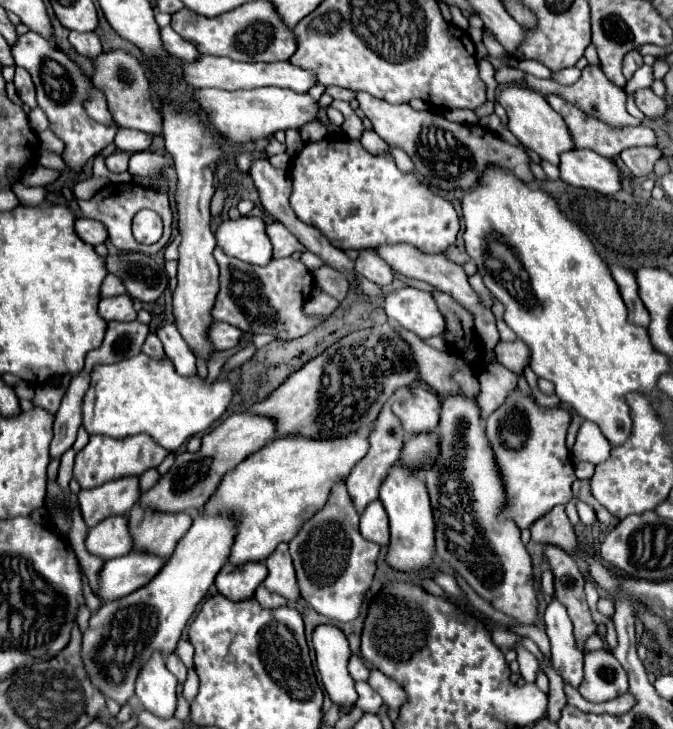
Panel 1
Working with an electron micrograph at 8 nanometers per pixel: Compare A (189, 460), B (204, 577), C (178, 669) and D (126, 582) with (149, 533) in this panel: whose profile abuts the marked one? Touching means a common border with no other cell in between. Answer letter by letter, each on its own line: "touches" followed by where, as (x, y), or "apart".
A: touches (161, 511)
B: touches (180, 539)
C: apart
D: touches (149, 553)

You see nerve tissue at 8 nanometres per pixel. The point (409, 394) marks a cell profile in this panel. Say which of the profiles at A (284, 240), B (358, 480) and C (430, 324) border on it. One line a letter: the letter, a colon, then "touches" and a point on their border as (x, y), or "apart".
A: apart
B: touches (398, 418)
C: apart

